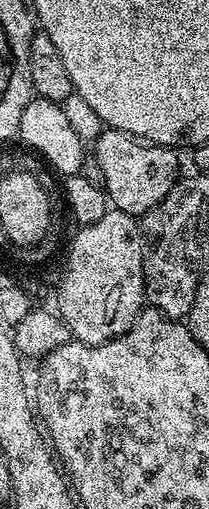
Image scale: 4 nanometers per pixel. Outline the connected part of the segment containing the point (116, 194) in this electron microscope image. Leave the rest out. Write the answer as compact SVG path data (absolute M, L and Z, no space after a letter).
M104 127L93 141L93 155L101 166L103 183L108 201L118 211L141 218L153 206L157 206L173 190L176 180L181 175L179 169L180 153L173 148L162 148L159 144L148 144L125 134L116 128Z

